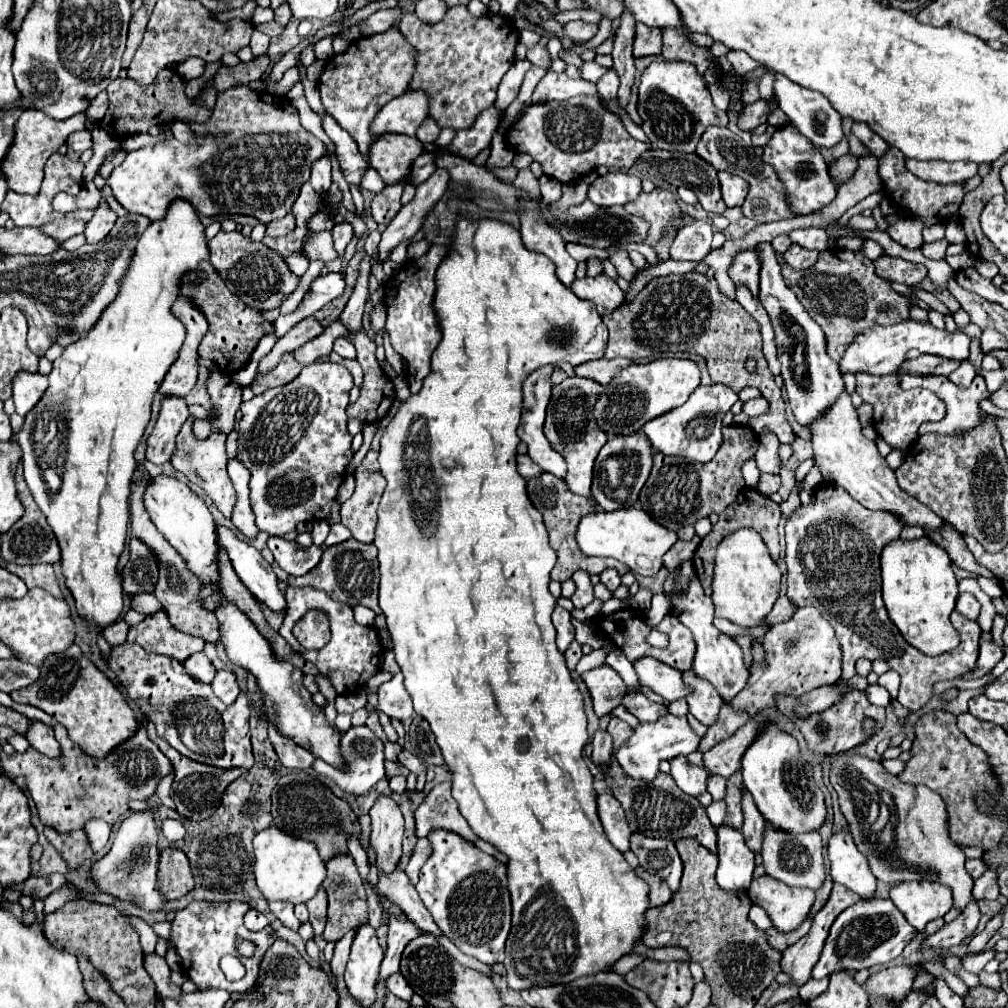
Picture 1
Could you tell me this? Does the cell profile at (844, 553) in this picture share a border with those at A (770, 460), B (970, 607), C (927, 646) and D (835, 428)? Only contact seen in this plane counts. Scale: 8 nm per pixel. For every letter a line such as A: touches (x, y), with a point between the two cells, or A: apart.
A: apart
B: touches (965, 616)
C: touches (896, 626)
D: touches (862, 504)

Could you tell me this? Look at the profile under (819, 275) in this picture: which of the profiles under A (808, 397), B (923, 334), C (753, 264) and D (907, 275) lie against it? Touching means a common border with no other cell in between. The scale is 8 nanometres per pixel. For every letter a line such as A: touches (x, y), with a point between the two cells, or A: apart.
A: touches (805, 309)
B: touches (864, 330)
C: apart
D: touches (879, 276)

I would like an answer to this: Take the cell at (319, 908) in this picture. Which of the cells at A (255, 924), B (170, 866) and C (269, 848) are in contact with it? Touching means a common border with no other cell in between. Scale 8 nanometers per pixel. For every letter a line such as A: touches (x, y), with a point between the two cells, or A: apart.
A: apart
B: apart
C: touches (314, 894)

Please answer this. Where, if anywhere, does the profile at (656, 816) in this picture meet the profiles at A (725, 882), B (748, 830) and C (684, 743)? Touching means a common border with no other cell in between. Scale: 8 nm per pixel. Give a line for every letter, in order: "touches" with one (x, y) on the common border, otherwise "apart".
A: touches (716, 840)
B: apart
C: touches (631, 777)

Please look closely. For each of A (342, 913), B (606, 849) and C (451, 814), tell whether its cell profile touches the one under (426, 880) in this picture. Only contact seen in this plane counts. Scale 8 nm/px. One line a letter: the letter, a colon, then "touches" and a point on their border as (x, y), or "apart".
A: apart
B: touches (511, 911)
C: touches (452, 833)

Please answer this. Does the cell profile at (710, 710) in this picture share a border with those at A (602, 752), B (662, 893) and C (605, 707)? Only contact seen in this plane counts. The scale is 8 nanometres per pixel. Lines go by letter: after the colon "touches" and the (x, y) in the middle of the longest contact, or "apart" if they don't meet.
A: apart
B: apart
C: apart

